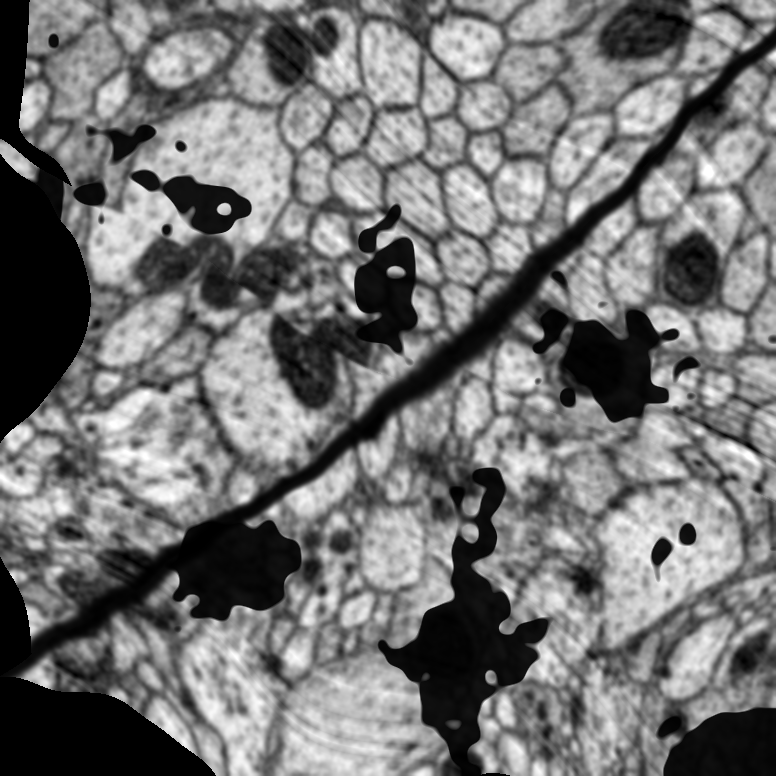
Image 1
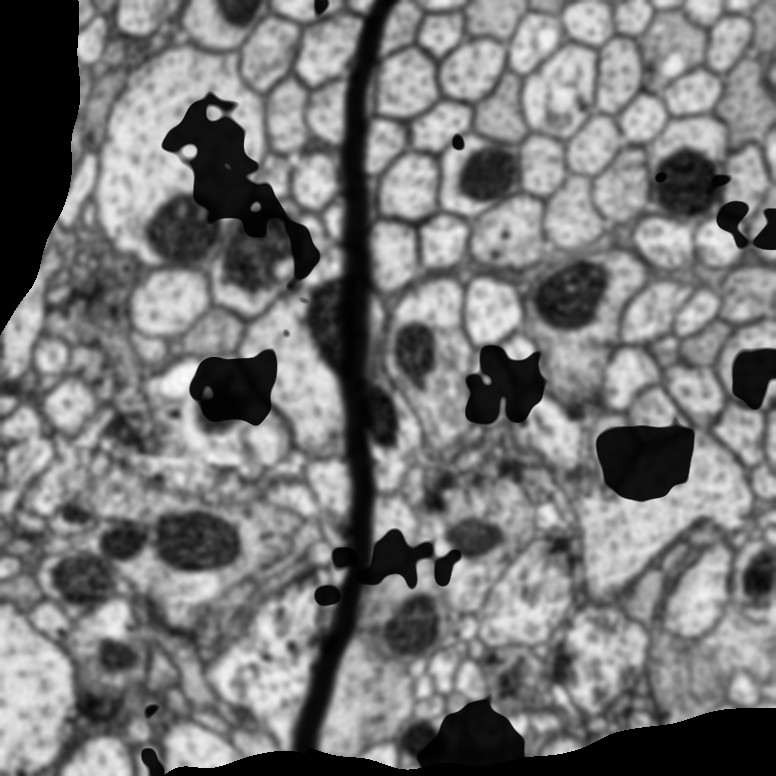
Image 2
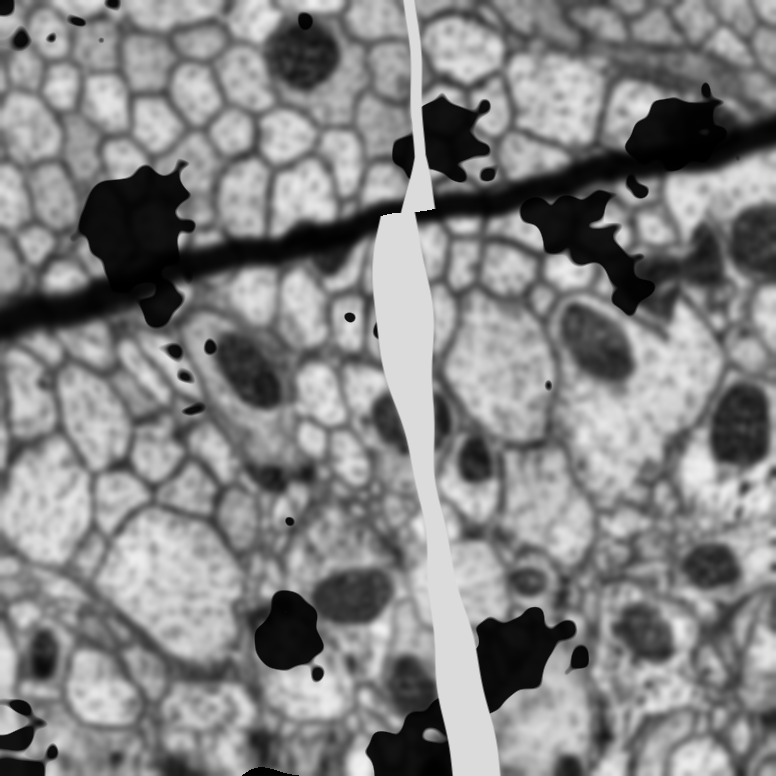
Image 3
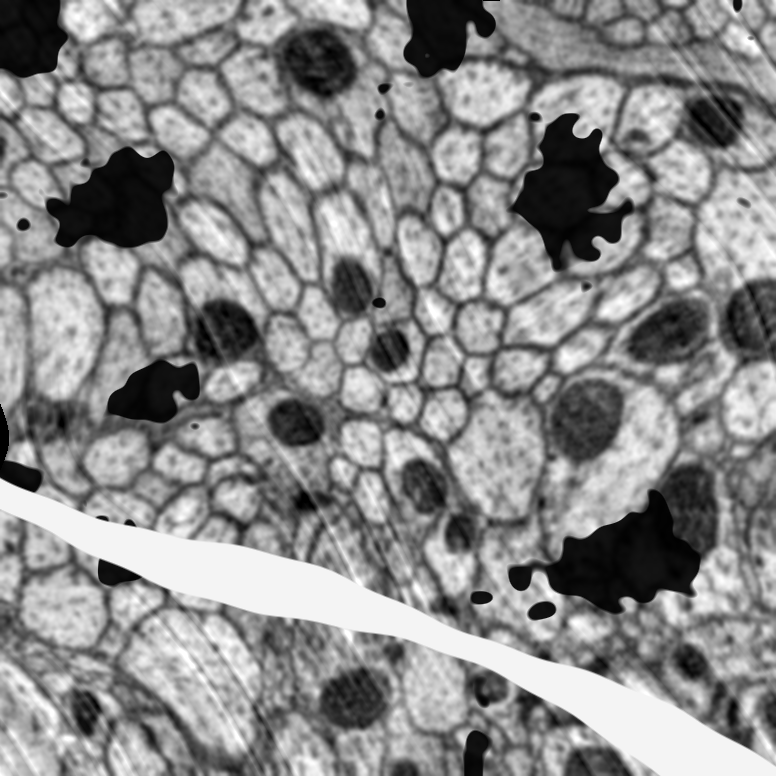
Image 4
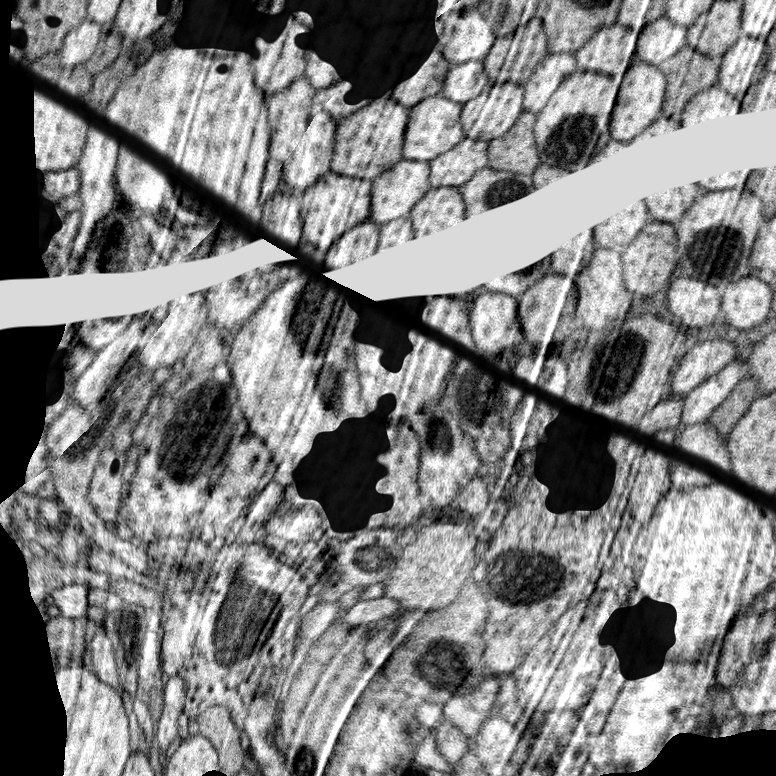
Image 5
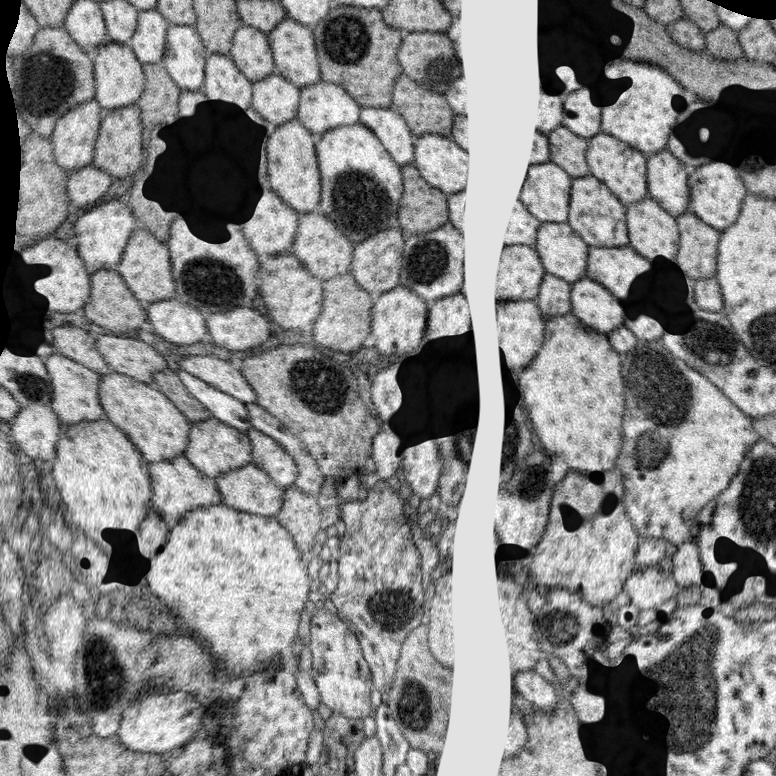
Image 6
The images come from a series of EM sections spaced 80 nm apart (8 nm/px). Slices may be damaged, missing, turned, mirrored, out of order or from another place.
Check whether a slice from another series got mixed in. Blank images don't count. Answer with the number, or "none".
none

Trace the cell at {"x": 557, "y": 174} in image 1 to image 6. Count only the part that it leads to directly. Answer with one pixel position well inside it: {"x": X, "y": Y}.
{"x": 390, "y": 126}

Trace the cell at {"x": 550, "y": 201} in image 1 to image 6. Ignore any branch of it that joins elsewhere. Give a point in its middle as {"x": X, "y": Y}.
{"x": 426, "y": 210}

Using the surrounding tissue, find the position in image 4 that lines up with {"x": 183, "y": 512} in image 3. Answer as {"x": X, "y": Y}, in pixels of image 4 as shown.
{"x": 194, "y": 609}

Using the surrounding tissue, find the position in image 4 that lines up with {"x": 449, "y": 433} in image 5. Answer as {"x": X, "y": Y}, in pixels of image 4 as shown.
{"x": 453, "y": 526}

